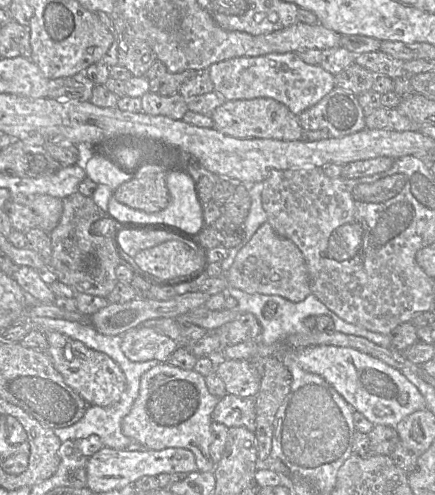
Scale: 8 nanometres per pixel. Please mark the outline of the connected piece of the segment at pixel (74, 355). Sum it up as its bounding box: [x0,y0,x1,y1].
[42,329,126,407]

